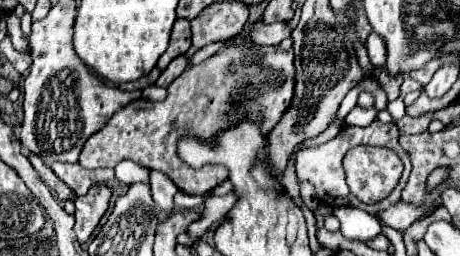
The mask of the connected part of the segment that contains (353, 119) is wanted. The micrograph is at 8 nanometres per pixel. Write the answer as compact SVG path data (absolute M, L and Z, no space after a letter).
M356 106L348 116L346 116L346 124L348 126L368 126L374 118L376 118L376 114L378 114L378 110L376 108L370 108L370 110L366 110L366 108L360 108L360 106Z

